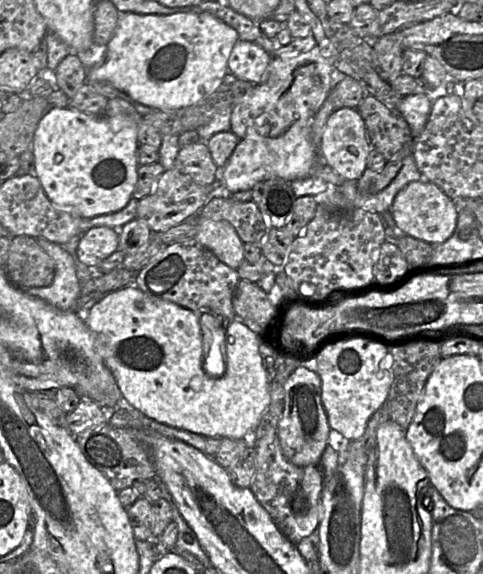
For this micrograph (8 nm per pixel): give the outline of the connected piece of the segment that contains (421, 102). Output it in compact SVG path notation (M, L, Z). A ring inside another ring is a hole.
M425 93L401 98L397 111L409 125L413 139L418 138L423 132L431 113L431 107L432 102Z

